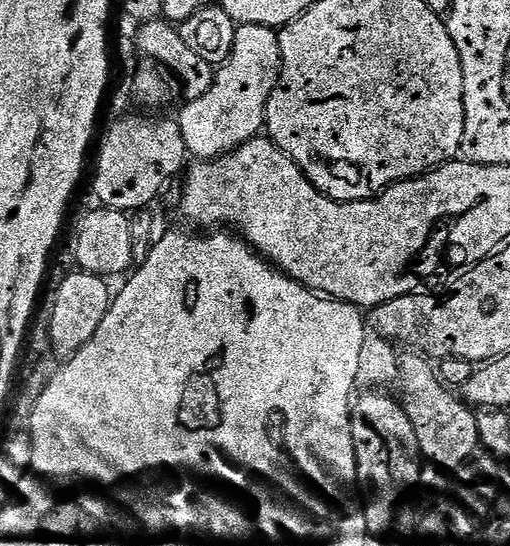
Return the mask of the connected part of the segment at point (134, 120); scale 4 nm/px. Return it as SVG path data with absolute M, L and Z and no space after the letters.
M139 114L126 115L112 122L100 143L94 193L105 208L136 211L150 206L148 204L167 179L180 173L185 166L188 150L177 120Z

